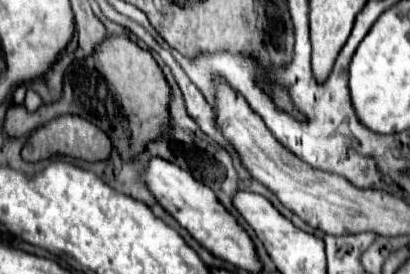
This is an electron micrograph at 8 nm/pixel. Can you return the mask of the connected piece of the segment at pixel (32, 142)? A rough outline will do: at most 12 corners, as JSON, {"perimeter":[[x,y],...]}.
{"perimeter":[[82,117],[40,127],[24,145],[28,163],[66,155],[96,163],[112,143]]}

